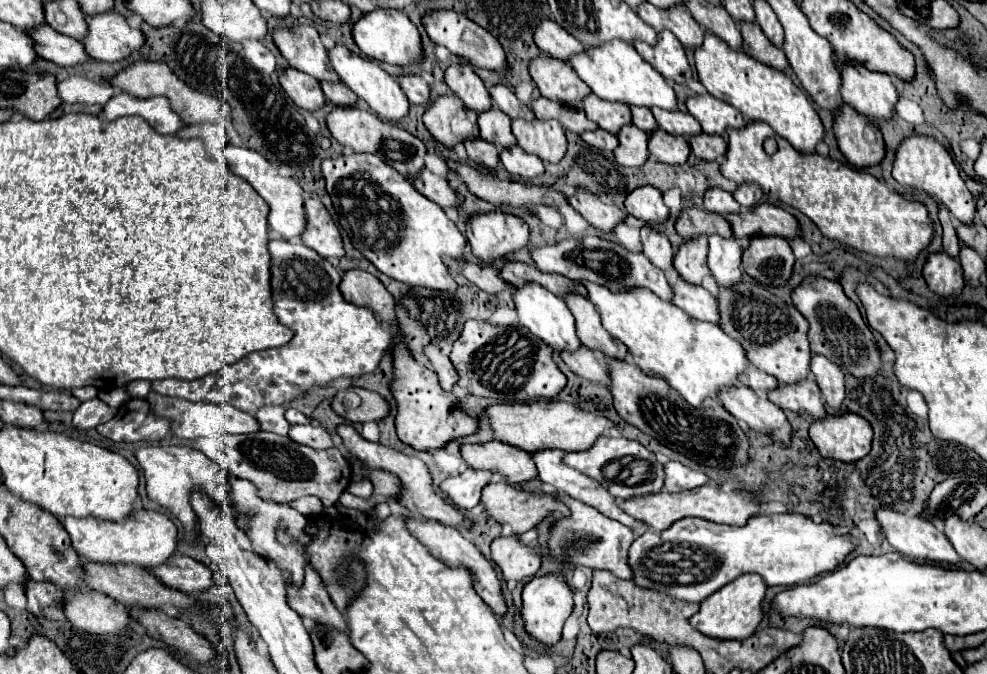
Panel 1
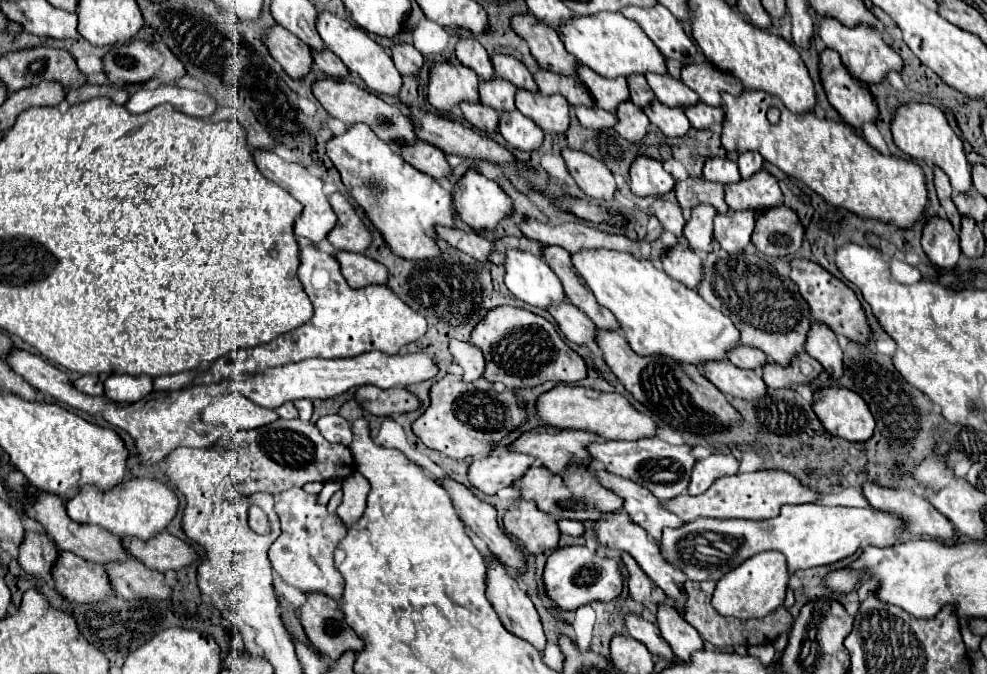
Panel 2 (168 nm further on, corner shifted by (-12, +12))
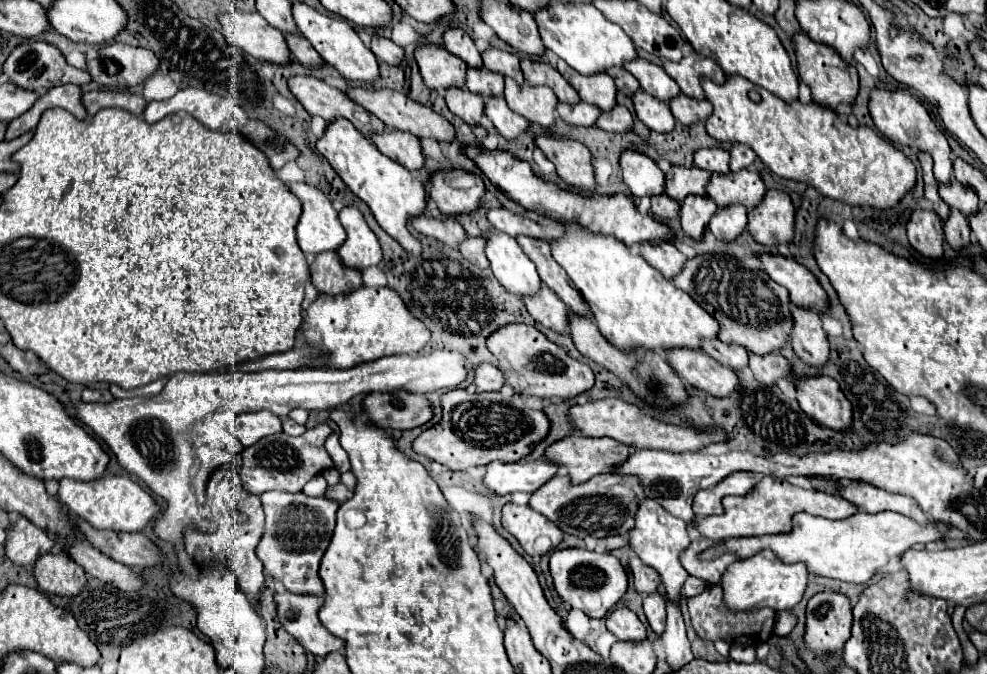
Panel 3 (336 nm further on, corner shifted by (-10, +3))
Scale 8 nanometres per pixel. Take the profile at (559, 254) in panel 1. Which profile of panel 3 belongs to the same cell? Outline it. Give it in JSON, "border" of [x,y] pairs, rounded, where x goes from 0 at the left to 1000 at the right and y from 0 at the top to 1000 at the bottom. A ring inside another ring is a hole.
{"border":[[[511,307],[494,310],[492,322],[494,322],[494,328],[498,331],[501,340],[511,343],[511,346],[515,346],[519,352],[523,352],[523,346],[533,346],[533,349],[539,349],[539,352],[553,355],[551,346],[549,346],[549,340],[547,340],[547,334],[543,334],[541,328],[533,325],[531,319],[523,319],[519,313],[511,310]]]}

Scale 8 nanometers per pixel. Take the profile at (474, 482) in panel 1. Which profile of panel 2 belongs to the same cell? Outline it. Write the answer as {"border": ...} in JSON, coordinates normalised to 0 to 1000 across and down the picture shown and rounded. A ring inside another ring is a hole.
{"border":[[[505,674],[480,682],[474,691],[476,718],[488,733],[503,733],[507,724],[517,721],[527,709],[535,691],[541,688],[539,677],[533,674]]]}

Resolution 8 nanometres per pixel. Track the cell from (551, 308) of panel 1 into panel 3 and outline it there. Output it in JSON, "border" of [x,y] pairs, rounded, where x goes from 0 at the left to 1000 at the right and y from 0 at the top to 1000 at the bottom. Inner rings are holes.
{"border":[[[496,340],[490,349],[490,358],[490,372],[498,405],[509,426],[513,426],[523,441],[545,435],[549,417],[543,405],[541,390],[531,378],[521,352],[505,340]]]}

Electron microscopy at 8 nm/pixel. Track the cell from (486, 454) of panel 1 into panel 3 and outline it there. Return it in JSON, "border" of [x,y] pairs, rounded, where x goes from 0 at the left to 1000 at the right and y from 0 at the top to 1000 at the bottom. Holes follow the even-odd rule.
{"border":[[[578,645],[578,648],[571,648],[569,654],[557,660],[553,666],[553,678],[569,693],[575,696],[575,705],[582,717],[592,717],[596,711],[600,711],[602,705],[608,705],[608,702],[622,702],[626,690],[630,690],[636,675],[638,675],[640,663],[636,660],[630,660],[622,651],[616,651],[616,648],[610,648],[610,651],[602,651],[602,648],[592,648],[592,645]]]}

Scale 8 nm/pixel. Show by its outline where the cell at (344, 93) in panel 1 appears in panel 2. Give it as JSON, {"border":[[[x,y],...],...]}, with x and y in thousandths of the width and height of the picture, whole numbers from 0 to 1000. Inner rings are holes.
{"border":[[[316,74],[316,80],[318,80],[318,98],[324,101],[330,113],[344,119],[344,116],[351,116],[355,110],[351,95],[338,77],[334,77],[334,74],[328,74],[328,77]]]}

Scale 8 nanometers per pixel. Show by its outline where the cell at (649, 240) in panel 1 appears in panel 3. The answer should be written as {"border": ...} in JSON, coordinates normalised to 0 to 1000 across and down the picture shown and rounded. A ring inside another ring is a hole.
{"border":[[[675,286],[661,292],[661,316],[665,322],[671,322],[671,325],[677,328],[677,325],[681,325],[681,322],[687,319],[687,310],[689,310],[689,301],[685,295],[677,292]]]}

